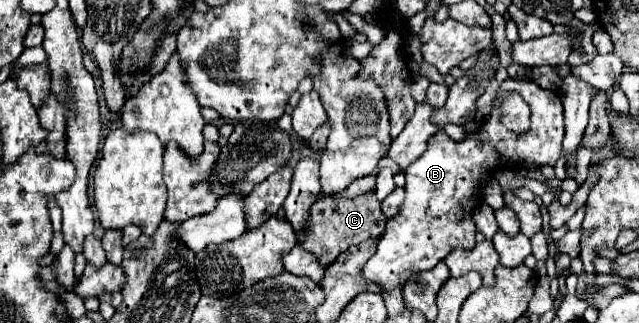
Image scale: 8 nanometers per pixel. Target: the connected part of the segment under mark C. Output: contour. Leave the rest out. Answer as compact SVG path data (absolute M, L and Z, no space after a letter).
M365 193L355 199L319 199L311 207L311 221L305 229L305 245L321 263L331 265L339 253L347 251L349 245L359 245L371 237L379 237L385 231L387 217L381 213L381 203L375 193Z

